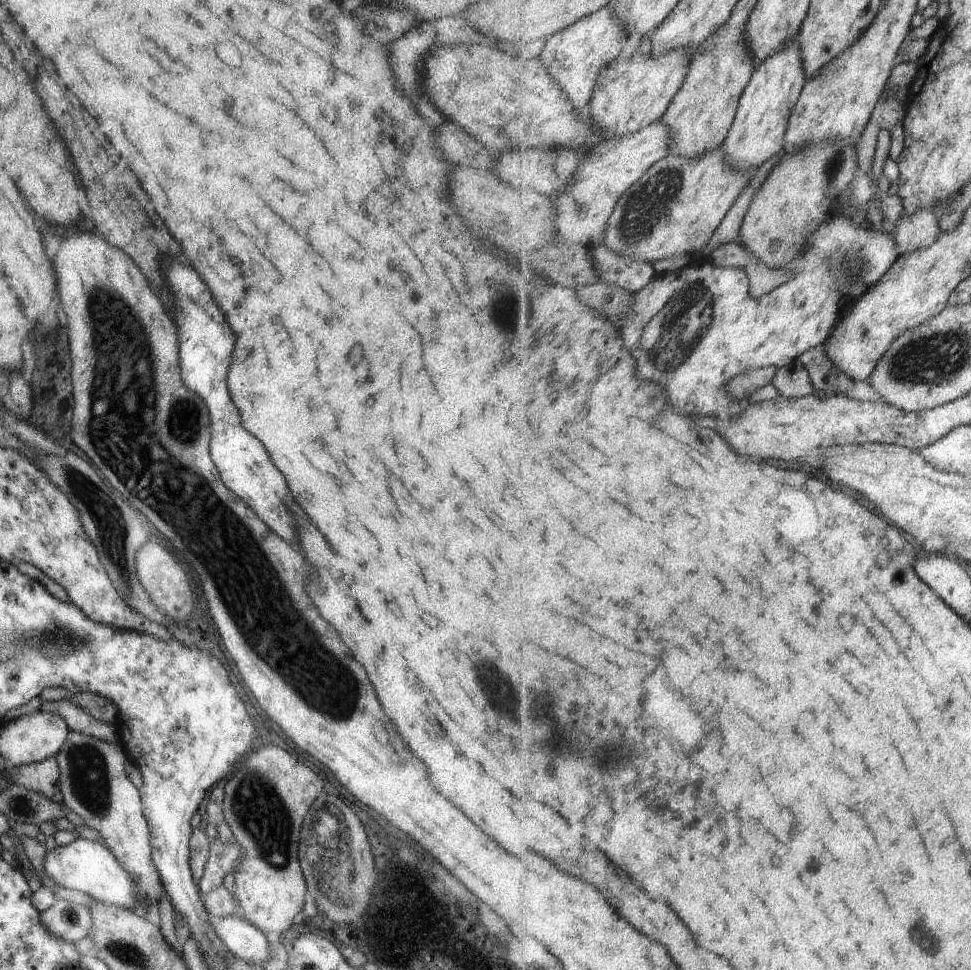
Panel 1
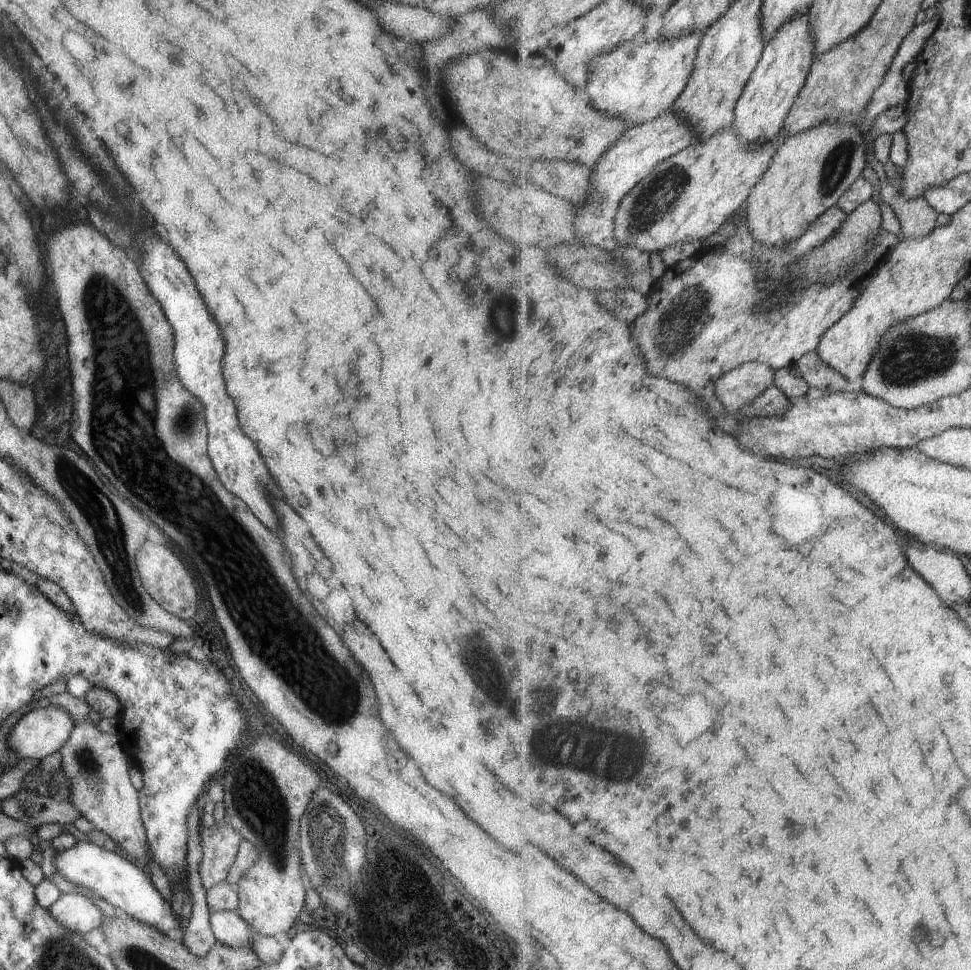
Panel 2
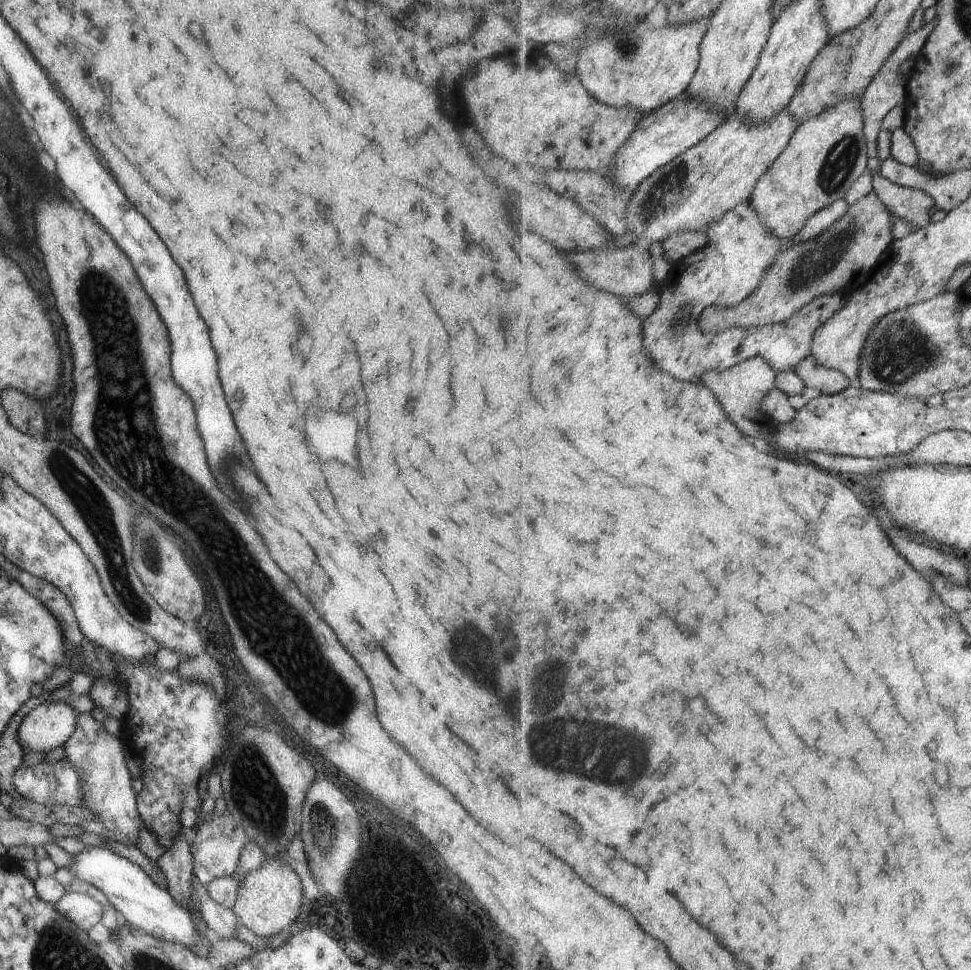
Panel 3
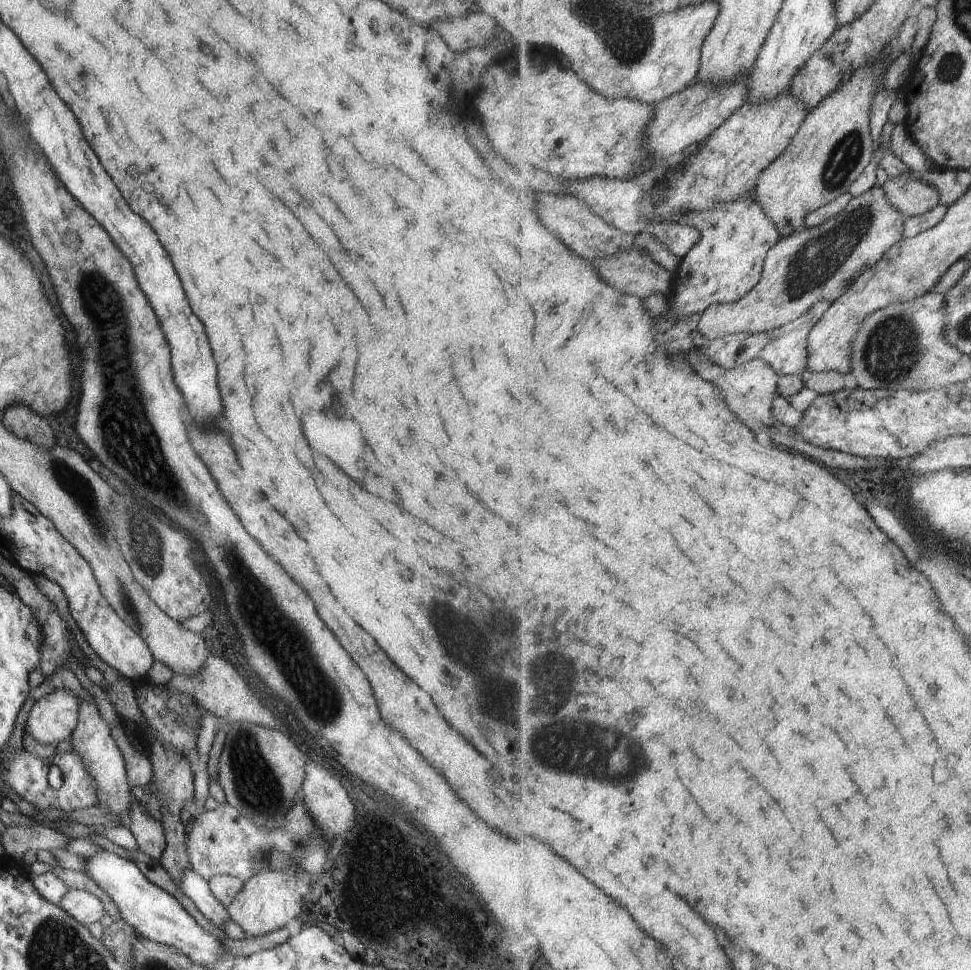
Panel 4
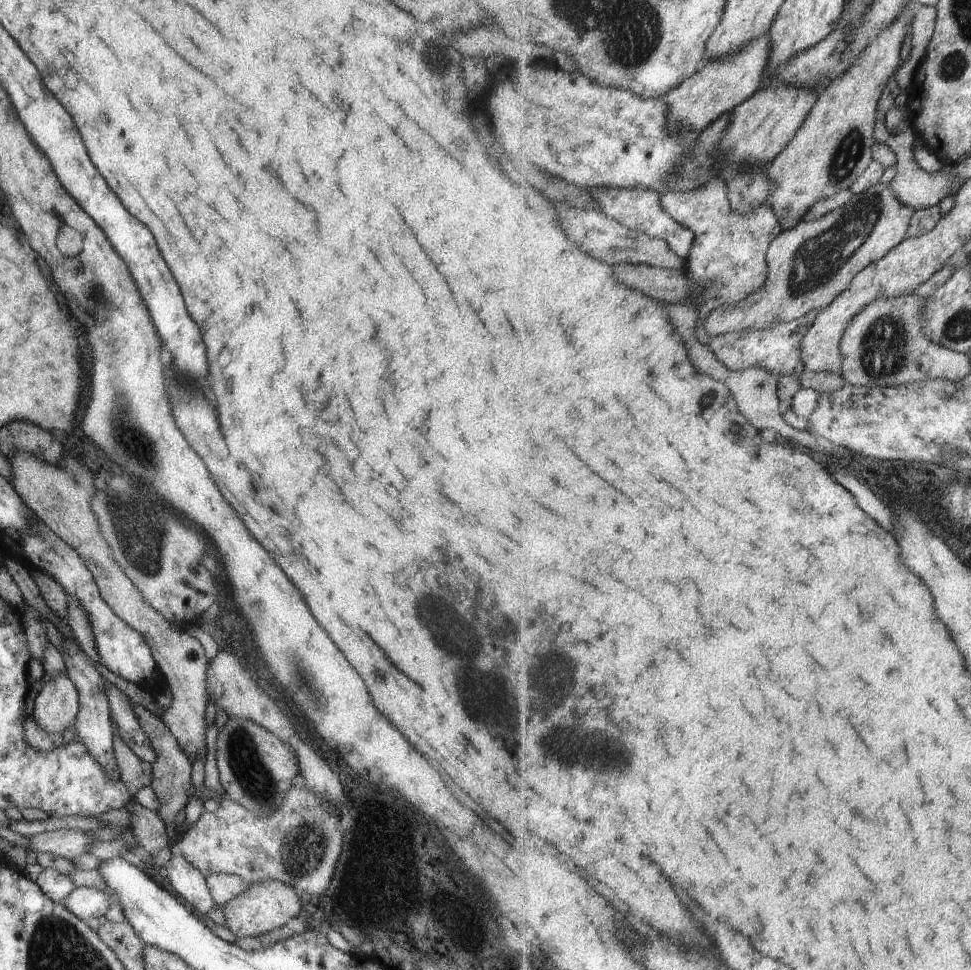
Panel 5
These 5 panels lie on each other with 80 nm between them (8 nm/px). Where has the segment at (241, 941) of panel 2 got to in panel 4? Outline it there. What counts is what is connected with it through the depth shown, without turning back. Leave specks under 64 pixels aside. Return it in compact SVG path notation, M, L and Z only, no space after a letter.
M191 868L182 871L177 886L181 892L193 902L196 910L213 926L222 929L223 923L228 916L226 907L224 907L214 896L208 887L208 882L194 873Z

